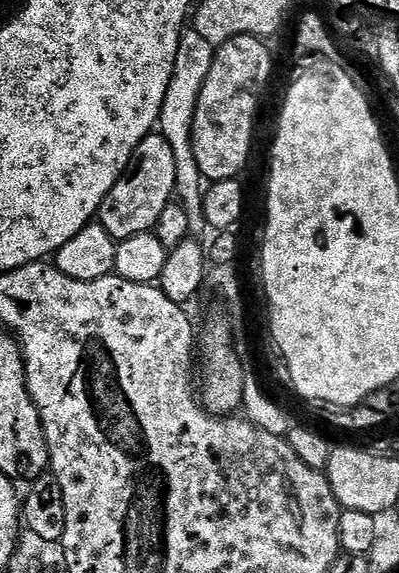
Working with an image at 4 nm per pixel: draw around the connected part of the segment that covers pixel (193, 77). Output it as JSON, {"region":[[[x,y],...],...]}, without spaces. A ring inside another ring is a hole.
{"region":[[[185,28],[180,34],[178,54],[175,55],[174,67],[171,71],[171,79],[166,95],[163,97],[163,105],[157,121],[158,131],[163,135],[171,150],[174,151],[177,202],[186,211],[187,229],[191,229],[192,221],[204,214],[204,180],[198,171],[197,160],[194,159],[192,147],[193,115],[197,107],[197,97],[201,93],[202,83],[206,75],[210,73],[213,65],[215,46],[206,42],[196,28]]]}

